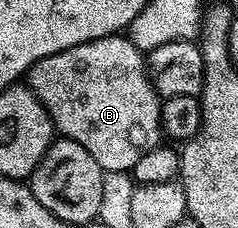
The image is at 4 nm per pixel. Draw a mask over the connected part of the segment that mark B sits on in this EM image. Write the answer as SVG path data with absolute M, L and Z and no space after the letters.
M110 34L101 40L89 40L73 48L65 48L65 52L55 52L31 66L25 82L49 112L56 131L62 137L81 144L105 172L130 172L141 156L160 145L159 136L163 129L161 95L155 90L144 51L134 46L130 37Z

